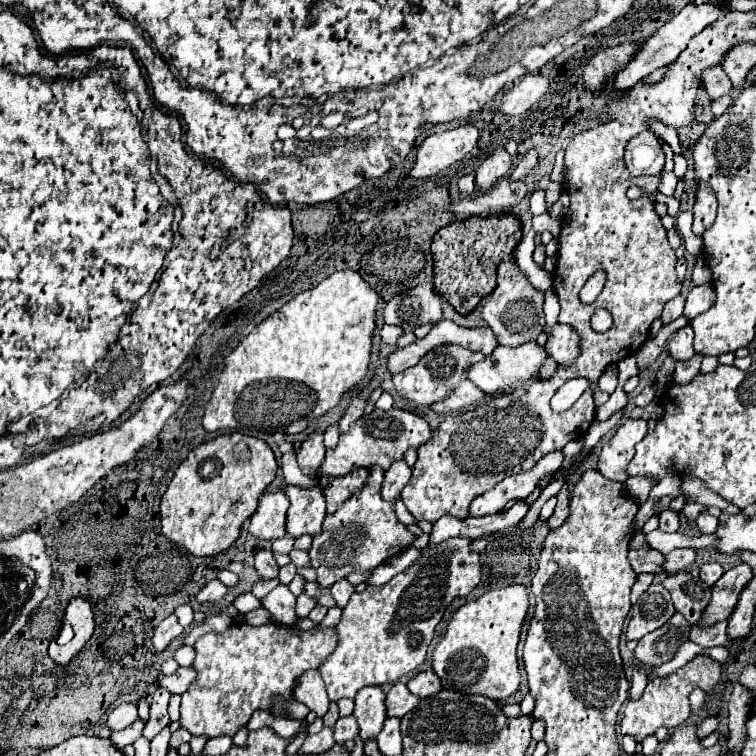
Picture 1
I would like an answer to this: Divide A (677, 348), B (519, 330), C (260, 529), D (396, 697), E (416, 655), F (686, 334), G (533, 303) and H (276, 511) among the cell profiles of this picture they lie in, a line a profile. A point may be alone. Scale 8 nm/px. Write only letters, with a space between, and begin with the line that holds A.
A F
B G
C H
D
E

